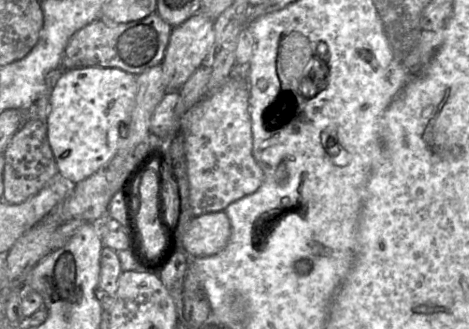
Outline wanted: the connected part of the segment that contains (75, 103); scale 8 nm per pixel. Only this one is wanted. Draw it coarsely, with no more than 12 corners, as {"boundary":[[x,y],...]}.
{"boundary":[[66,70],[46,120],[58,175],[77,184],[128,135],[136,76]]}

